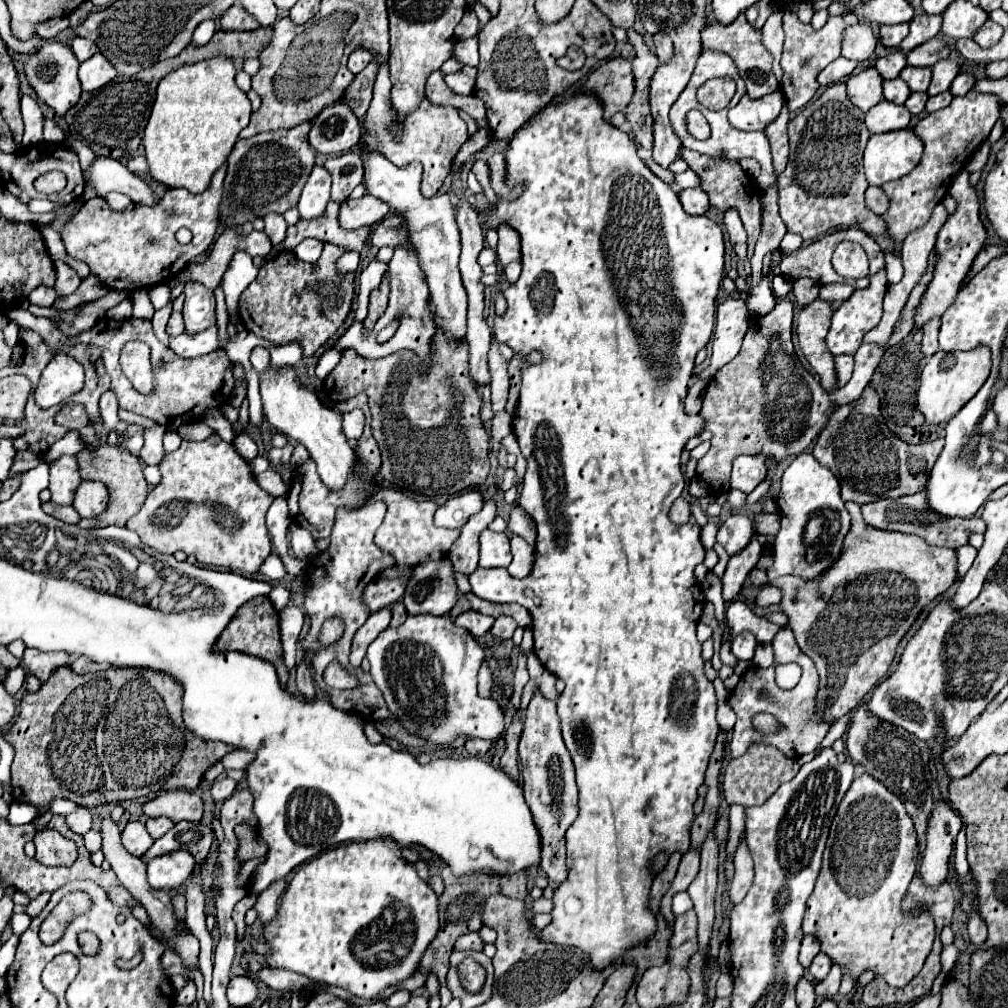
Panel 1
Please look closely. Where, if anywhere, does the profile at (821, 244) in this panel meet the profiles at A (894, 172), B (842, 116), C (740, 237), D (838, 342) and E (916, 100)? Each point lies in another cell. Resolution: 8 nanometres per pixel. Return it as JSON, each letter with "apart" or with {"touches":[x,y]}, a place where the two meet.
{"A":"apart","B":{"touches":[843,228]},"C":"apart","D":{"touches":[866,287]},"E":"apart"}

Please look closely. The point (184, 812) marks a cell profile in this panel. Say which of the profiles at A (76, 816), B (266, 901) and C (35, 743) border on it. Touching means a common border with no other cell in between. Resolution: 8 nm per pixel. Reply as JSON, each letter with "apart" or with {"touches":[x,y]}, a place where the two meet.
{"A":"apart","B":"apart","C":{"touches":[176,789]}}

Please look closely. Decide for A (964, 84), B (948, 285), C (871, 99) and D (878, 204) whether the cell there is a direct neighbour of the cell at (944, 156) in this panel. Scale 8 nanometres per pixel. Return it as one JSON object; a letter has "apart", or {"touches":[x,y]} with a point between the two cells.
{"A":{"touches":[964,94]},"B":{"touches":[952,180]},"C":"apart","D":{"touches":[888,199]}}

